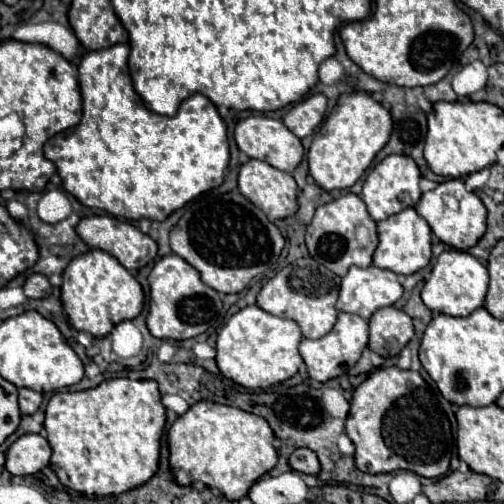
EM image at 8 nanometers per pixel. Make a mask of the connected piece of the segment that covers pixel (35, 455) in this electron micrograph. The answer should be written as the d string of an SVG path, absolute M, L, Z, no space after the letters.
M25 433L5 453L5 469L11 475L33 475L49 465L51 447L39 433Z

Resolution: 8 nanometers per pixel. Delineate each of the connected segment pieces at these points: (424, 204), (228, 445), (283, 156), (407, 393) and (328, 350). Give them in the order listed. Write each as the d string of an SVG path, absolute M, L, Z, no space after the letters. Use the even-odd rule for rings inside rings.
M459 179L443 181L433 191L423 193L419 203L415 205L415 211L429 223L431 231L443 243L447 243L447 245L451 245L455 249L461 249L461 251L467 251L469 247L473 247L479 241L479 237L485 233L485 217L487 217L485 205L481 203L481 199L475 193L467 191L463 181L459 181ZM449 207L454 209L449 209Z
M197 401L167 431L171 475L177 485L203 481L207 487L217 487L227 499L237 501L247 495L261 475L275 467L273 437L265 419L253 413L213 401Z
M251 115L247 119L241 119L235 127L235 143L249 157L267 161L275 169L287 171L287 173L291 173L303 159L303 145L299 137L295 137L281 121L265 117L265 115Z
M381 367L373 371L351 397L351 411L345 433L355 445L355 465L363 473L391 473L395 469L413 471L421 477L441 477L449 469L455 431L417 371Z
M339 313L335 327L325 337L315 339L315 341L303 339L299 343L299 353L307 365L309 377L325 383L329 379L335 379L335 377L347 373L347 369L357 363L363 349L367 347L367 337L369 337L369 329L367 329L365 319L361 319L359 315L351 315L351 313Z

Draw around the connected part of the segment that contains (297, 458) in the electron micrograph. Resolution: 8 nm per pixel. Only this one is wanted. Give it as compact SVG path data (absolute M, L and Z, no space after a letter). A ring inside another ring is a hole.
M295 449L289 457L289 467L299 473L317 475L319 473L319 459L311 449Z

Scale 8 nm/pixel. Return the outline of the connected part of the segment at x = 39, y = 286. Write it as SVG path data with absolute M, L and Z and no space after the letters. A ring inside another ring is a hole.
M33 273L33 275L27 277L27 281L23 285L23 291L29 299L43 299L43 297L51 295L51 283L45 275Z

